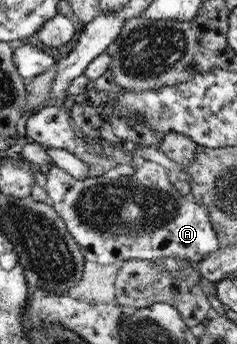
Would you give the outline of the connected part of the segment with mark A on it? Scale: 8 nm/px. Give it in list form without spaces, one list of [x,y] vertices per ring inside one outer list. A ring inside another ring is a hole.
[[[146,160],[128,177],[88,177],[77,181],[64,169],[49,165],[45,189],[53,209],[80,247],[84,259],[95,263],[122,263],[130,259],[178,257],[197,263],[219,248],[208,209],[189,202],[169,181],[165,167]]]

